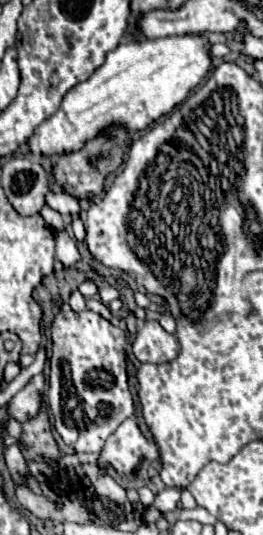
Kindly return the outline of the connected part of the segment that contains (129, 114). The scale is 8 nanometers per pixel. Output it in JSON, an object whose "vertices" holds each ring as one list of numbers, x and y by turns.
{"vertices":[[172,35,120,43,84,83,78,83,64,95,58,111,28,139,28,147,34,155,58,157,80,151,112,125,122,125,128,133,144,131,178,107,210,71,210,41,204,35]]}

